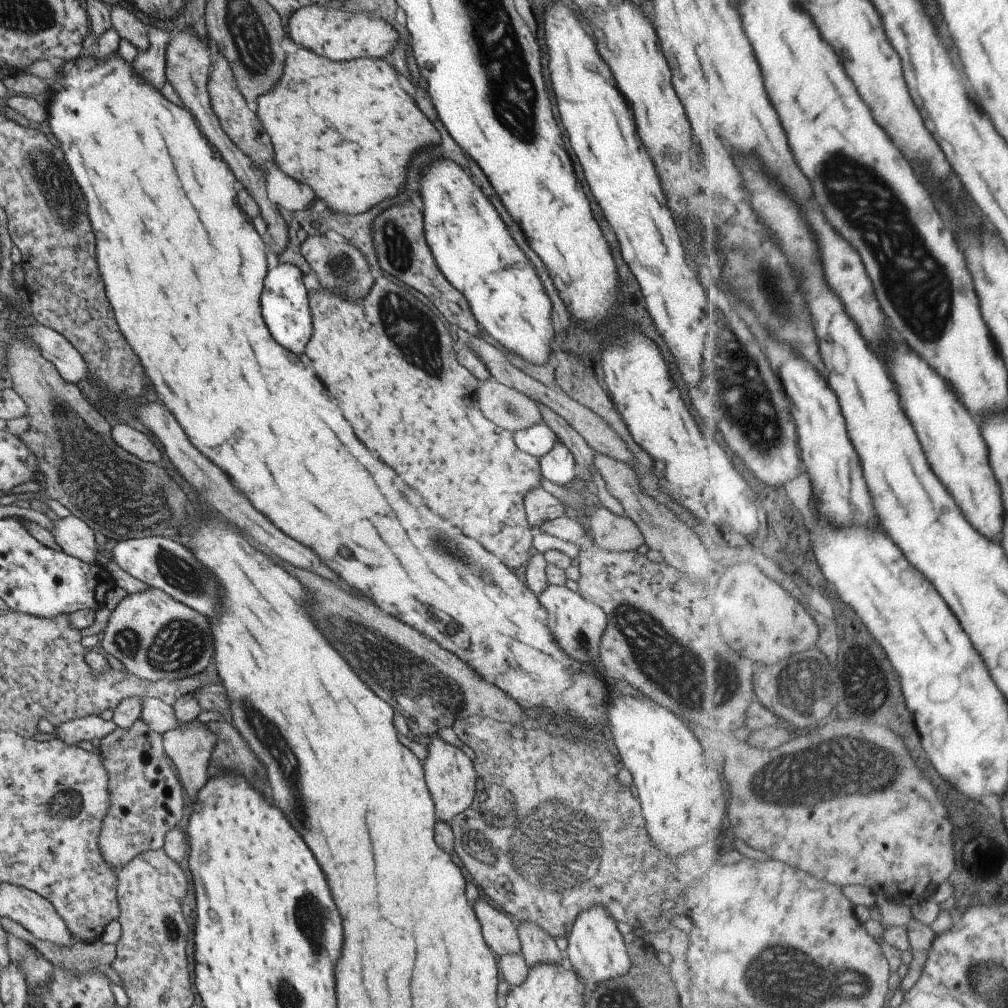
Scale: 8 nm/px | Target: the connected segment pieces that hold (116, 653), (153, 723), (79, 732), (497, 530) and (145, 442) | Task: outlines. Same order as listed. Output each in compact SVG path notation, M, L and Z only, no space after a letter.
M148 587L126 596L111 612L108 627L100 635L102 648L142 680L176 680L208 668L214 658L214 638L204 614L188 608L167 592Z
M154 697L143 698L140 719L161 735L169 730L184 726L184 724L179 723L173 706L168 705L168 702L164 702L162 699Z
M90 715L56 727L52 738L63 740L67 745L76 745L81 740L103 739L116 727L117 724L112 719L106 721L100 715Z
M383 275L375 280L369 293L357 301L351 301L344 295L335 293L326 287L310 291L308 295L311 317L313 318L313 335L306 345L306 356L312 360L312 366L318 374L318 378L328 388L330 396L340 402L340 408L342 408L346 420L352 424L356 436L366 444L366 448L370 448L370 452L378 454L380 460L390 464L402 476L402 480L406 480L406 484L410 484L424 498L428 498L428 506L434 508L434 512L438 512L440 516L448 516L456 526L460 526L460 530L466 536L480 540L484 548L487 548L500 560L505 561L511 569L516 570L522 565L525 566L529 559L528 551L537 531L532 528L527 519L523 500L527 492L540 486L540 461L517 447L512 431L503 429L483 415L477 401L477 391L481 383L459 363L458 355L454 351L455 342L452 341L452 336L444 322L442 322L440 314L424 305L404 286L400 286L398 282L394 282L394 280L390 280L390 278Z
M116 425L111 430L112 438L124 450L130 454L137 456L140 460L146 462L160 462L160 450L156 448L156 444L150 440L150 436L142 434L142 432L130 427L129 425Z

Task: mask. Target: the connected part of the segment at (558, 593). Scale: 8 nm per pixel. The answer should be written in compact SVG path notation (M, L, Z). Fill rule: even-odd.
M548 585L539 594L539 601L544 605L550 620L550 630L554 632L558 644L566 650L568 656L580 662L598 662L600 644L608 619L606 613L597 604L587 601L566 586Z

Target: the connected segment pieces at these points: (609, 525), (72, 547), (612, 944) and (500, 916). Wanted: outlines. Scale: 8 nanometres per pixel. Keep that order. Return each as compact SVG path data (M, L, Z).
M596 502L588 522L598 548L614 552L636 551L645 543L638 525L628 516L619 516Z
M74 515L54 521L56 528L51 533L60 548L70 556L86 564L100 564L94 529Z
M592 905L578 914L567 936L568 956L572 968L585 982L585 992L590 993L602 981L619 977L629 972L631 958L623 934L619 931L617 920L604 905Z
M481 895L476 900L476 916L482 924L482 934L486 944L494 950L494 954L502 956L510 953L521 953L521 942L517 926L508 918L508 913L498 909L490 900Z

